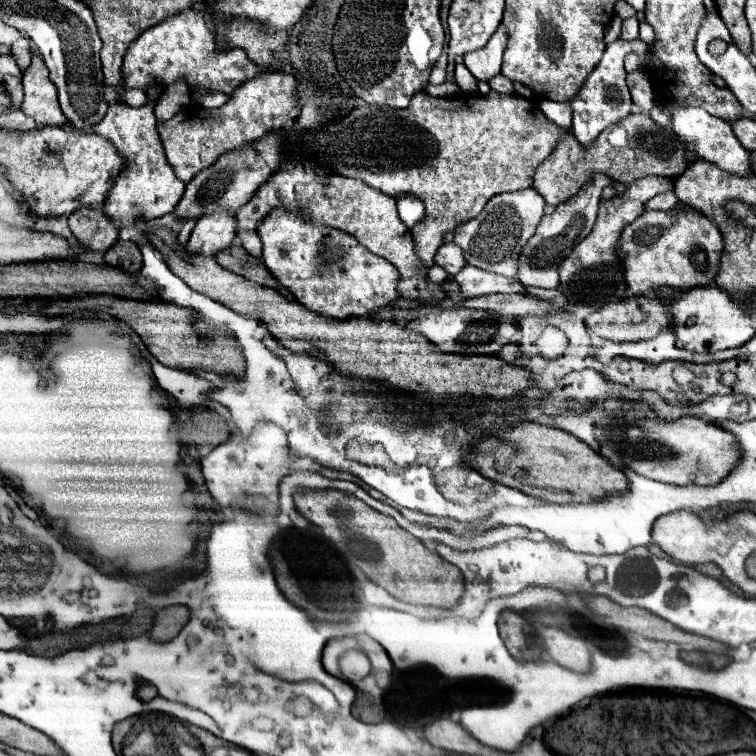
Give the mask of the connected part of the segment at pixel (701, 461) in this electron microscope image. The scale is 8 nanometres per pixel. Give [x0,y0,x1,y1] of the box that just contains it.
[611,416,739,486]

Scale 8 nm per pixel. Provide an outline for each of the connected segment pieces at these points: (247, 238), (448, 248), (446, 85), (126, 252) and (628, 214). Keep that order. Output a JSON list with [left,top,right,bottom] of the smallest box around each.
[[237,232,261,256],[435,242,467,276],[425,82,461,98],[105,240,143,274],[559,176,671,308]]

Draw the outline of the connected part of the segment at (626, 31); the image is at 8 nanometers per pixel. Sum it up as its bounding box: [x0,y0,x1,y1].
[621,16,639,40]

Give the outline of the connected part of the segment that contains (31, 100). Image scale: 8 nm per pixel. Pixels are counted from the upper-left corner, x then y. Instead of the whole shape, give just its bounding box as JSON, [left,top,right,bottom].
[21,56,67,128]

